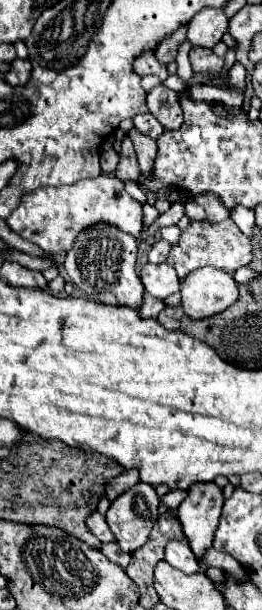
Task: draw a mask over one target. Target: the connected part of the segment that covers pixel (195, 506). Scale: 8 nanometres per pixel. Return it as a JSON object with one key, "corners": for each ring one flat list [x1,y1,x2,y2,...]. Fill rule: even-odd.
{"corners":[[213,482,189,488,189,496,177,510,177,520,183,526,183,534,197,560,213,546,213,534,221,518,223,494]]}

